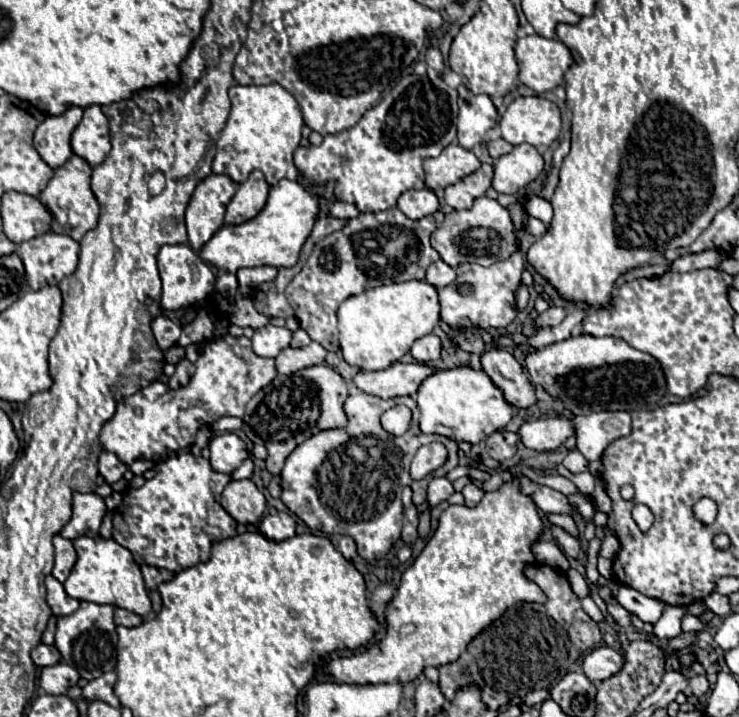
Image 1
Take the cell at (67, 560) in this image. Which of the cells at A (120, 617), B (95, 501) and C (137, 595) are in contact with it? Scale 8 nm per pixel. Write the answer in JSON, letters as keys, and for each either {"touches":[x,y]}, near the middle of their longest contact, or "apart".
{"A":"apart","B":{"touches":[65,538]},"C":{"touches":[75,561]}}

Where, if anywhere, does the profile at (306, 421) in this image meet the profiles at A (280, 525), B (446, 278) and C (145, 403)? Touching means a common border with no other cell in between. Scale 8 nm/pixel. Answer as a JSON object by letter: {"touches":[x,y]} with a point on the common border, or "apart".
{"A":"apart","B":"apart","C":{"touches":[255,394]}}

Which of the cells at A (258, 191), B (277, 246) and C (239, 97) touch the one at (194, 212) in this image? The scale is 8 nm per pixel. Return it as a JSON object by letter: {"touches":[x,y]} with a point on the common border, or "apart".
{"A":{"touches":[227,204]},"B":{"touches":[211,236]},"C":{"touches":[226,174]}}

